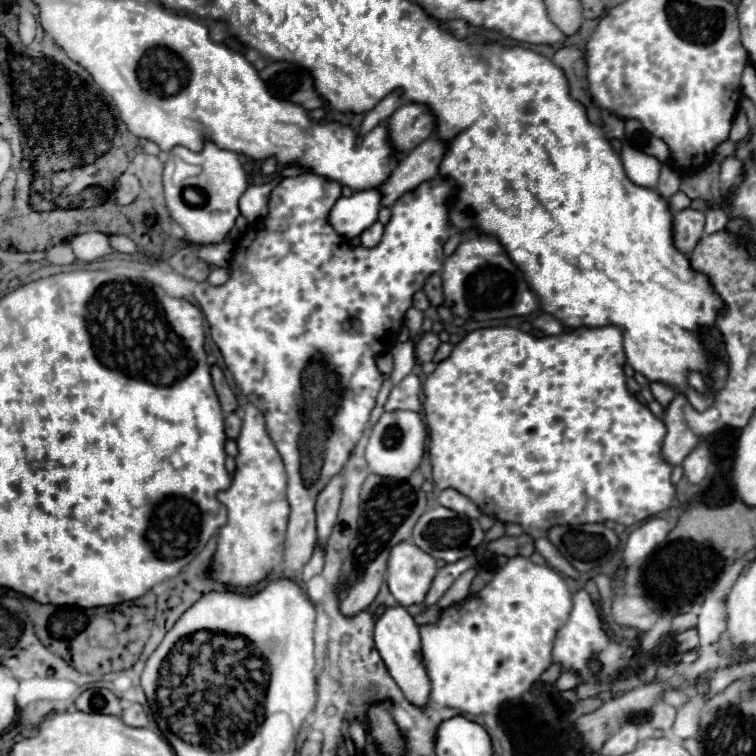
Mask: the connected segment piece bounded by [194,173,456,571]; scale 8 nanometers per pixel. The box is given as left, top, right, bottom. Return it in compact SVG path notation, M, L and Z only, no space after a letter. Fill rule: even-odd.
M314 173L286 177L270 193L268 217L248 227L244 237L236 243L230 279L220 287L204 281L198 283L194 291L226 367L248 401L262 411L268 437L272 437L272 443L286 465L290 521L284 571L300 571L314 553L316 497L346 465L352 449L362 437L384 381L384 375L376 367L376 355L388 351L390 345L396 343L404 313L412 307L412 295L424 287L424 281L432 273L442 269L442 247L450 233L446 199L454 191L454 181L438 177L404 193L392 205L392 217L384 225L382 241L372 249L362 245L352 249L349 240L328 225L328 213L342 195L342 187L336 181ZM338 411L342 413L342 439L328 443L332 433L330 419Z

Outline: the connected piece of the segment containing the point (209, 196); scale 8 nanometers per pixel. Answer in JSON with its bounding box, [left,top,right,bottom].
[162,143,248,245]

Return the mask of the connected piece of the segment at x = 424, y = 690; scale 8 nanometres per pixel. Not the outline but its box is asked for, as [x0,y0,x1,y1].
[374,605,430,707]

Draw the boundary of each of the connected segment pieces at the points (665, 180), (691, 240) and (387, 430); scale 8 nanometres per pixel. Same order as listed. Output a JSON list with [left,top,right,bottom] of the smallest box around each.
[[656,165,680,199],[674,209,704,255],[366,411,426,479]]

